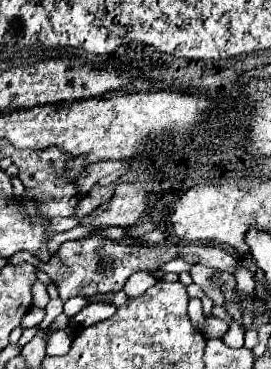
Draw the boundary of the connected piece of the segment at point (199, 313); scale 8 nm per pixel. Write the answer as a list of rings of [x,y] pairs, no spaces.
[[[190,298],[188,303],[188,313],[193,326],[197,330],[202,331],[206,318],[203,313],[202,303],[200,299]]]

